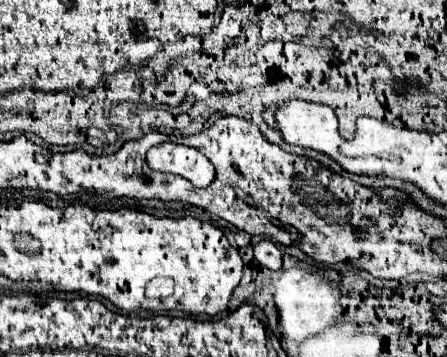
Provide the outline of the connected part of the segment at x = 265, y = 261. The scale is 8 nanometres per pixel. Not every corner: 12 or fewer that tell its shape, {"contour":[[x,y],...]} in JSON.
{"contour":[[259,241],[253,247],[263,267],[281,269],[283,253],[273,241]]}

